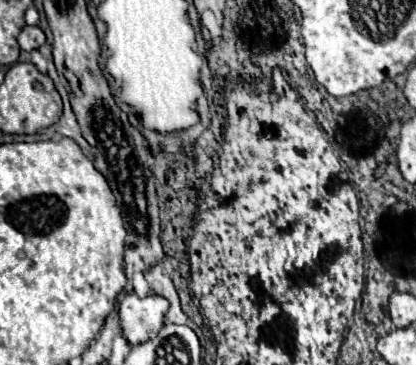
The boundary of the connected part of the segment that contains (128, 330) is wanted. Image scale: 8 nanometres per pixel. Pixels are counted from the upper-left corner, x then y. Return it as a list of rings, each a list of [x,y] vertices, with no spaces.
[[[136,293],[122,297],[118,305],[122,335],[128,345],[140,345],[154,339],[164,325],[164,315],[168,311],[168,301],[160,295],[150,295],[140,299]]]

